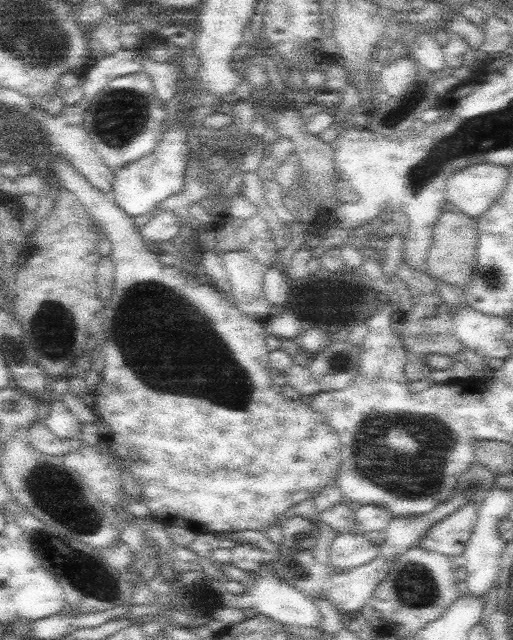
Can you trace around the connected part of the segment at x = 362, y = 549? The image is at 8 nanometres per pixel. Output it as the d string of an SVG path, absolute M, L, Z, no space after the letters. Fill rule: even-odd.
M355 532L339 533L331 544L330 563L336 570L350 570L374 560L379 554L379 538Z

